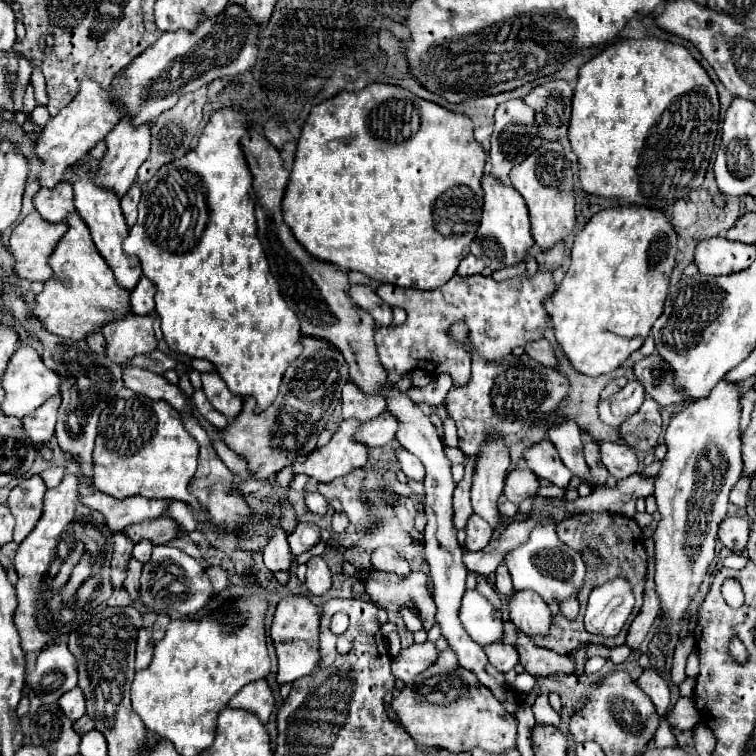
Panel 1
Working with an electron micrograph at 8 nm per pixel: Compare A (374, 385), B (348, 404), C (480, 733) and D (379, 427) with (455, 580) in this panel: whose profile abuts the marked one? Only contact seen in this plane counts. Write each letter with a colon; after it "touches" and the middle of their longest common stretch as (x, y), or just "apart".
A: touches (382, 386)
B: touches (385, 400)
C: touches (480, 682)
D: touches (396, 419)

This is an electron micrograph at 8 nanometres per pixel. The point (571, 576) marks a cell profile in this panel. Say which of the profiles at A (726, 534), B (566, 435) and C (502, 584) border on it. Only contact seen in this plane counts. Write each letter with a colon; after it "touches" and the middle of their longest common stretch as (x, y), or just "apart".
A: apart
B: apart
C: touches (509, 575)

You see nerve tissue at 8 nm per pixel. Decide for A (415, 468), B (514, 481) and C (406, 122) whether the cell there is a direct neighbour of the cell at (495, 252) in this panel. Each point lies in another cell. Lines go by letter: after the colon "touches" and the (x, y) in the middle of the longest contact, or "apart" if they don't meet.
A: apart
B: apart
C: touches (481, 212)

